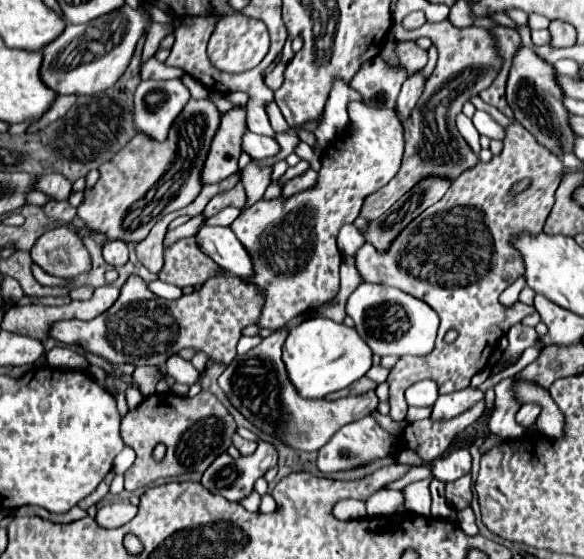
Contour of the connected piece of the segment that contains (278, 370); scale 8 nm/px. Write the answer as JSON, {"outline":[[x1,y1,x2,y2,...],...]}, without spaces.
{"outline":[[279,329,265,337,255,349,243,357,235,357,219,377,219,387,225,391,233,407,251,421,263,433,287,443,297,451,319,451,343,425,371,415,377,409,375,391,367,391,355,397,343,397,337,401,327,399,303,399,287,377,285,363,281,359,281,347,289,335,289,329]]}

